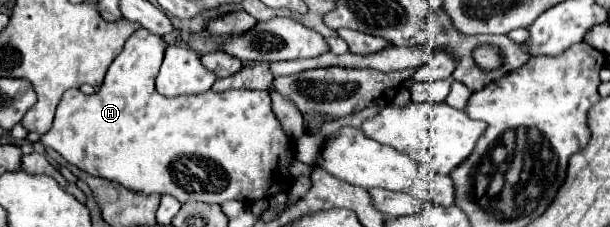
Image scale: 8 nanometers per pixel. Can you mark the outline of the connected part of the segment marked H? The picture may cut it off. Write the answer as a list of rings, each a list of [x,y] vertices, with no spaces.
[[[145,28],[135,30],[127,42],[123,44],[121,54],[113,60],[113,64],[107,70],[107,76],[103,80],[103,84],[99,86],[99,90],[91,96],[87,94],[77,94],[77,90],[69,90],[65,92],[61,104],[57,106],[57,114],[55,114],[55,122],[51,126],[51,130],[45,134],[45,146],[53,148],[55,152],[59,152],[69,164],[77,166],[79,170],[97,176],[97,178],[105,178],[111,182],[117,182],[133,192],[139,194],[171,194],[175,196],[179,202],[187,202],[187,200],[199,200],[199,202],[209,202],[209,204],[223,204],[225,200],[255,200],[255,198],[267,198],[271,194],[271,186],[273,186],[273,178],[275,172],[281,172],[289,168],[291,160],[293,160],[293,150],[291,150],[291,142],[281,126],[281,122],[277,120],[277,116],[271,110],[271,98],[267,92],[259,92],[259,90],[227,90],[227,92],[203,92],[203,94],[185,94],[185,96],[175,96],[175,98],[165,98],[155,90],[155,76],[157,76],[162,60],[163,52],[165,52],[165,40],[147,32]]]

